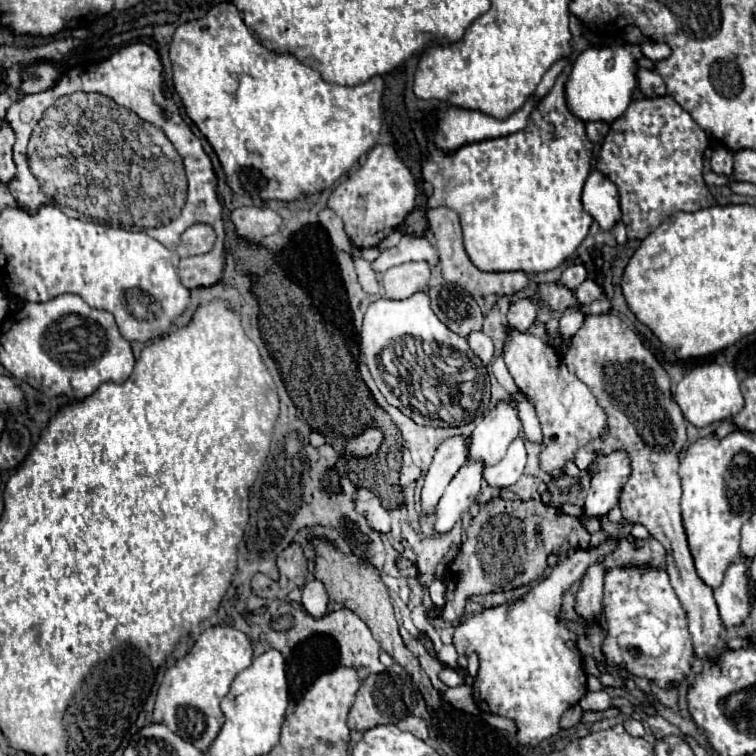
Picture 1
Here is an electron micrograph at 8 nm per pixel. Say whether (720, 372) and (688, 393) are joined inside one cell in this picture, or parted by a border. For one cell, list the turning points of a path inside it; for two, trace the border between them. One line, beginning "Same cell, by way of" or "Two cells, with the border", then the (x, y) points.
Same cell, by way of (703, 386)

